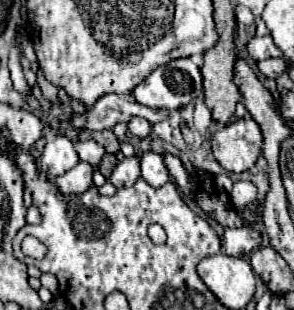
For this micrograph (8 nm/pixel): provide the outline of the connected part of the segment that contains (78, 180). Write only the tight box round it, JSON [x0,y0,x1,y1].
[53,162,93,194]

